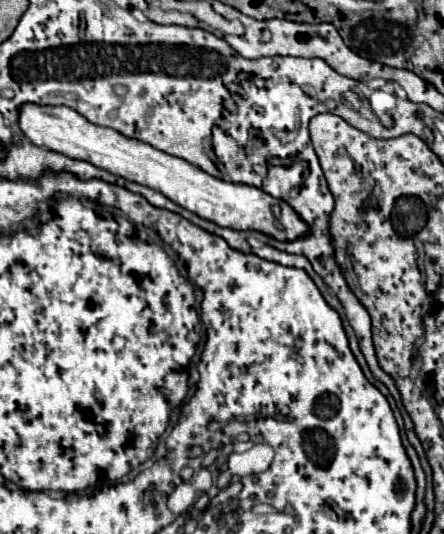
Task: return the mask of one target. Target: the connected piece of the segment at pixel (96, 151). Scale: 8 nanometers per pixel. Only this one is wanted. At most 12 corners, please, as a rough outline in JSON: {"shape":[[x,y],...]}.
{"shape":[[25,104],[33,144],[159,190],[223,228],[293,242],[309,230],[279,198],[95,126]]}

